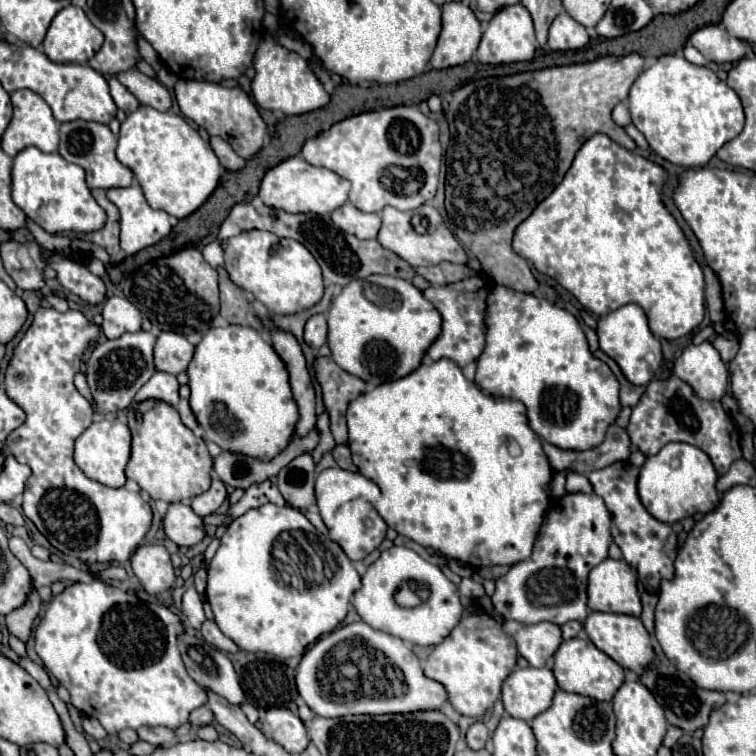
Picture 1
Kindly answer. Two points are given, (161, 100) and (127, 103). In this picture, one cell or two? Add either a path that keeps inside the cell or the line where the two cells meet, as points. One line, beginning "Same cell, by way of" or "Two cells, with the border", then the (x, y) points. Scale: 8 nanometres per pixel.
Two cells, with the border (115, 76), (136, 96), (140, 104)

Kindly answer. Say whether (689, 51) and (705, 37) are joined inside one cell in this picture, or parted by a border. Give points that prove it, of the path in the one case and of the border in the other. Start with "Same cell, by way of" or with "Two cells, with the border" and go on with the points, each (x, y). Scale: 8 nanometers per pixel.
Two cells, with the border (689, 43), (706, 60), (709, 60), (710, 65)

